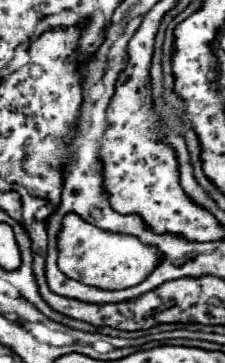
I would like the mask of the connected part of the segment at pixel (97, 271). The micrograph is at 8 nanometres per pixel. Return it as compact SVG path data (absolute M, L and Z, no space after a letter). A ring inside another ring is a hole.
M75 213L63 219L63 231L59 233L59 267L75 281L109 291L127 289L145 281L159 261L159 251L153 245L141 243L135 235L103 231L91 223L85 223Z

